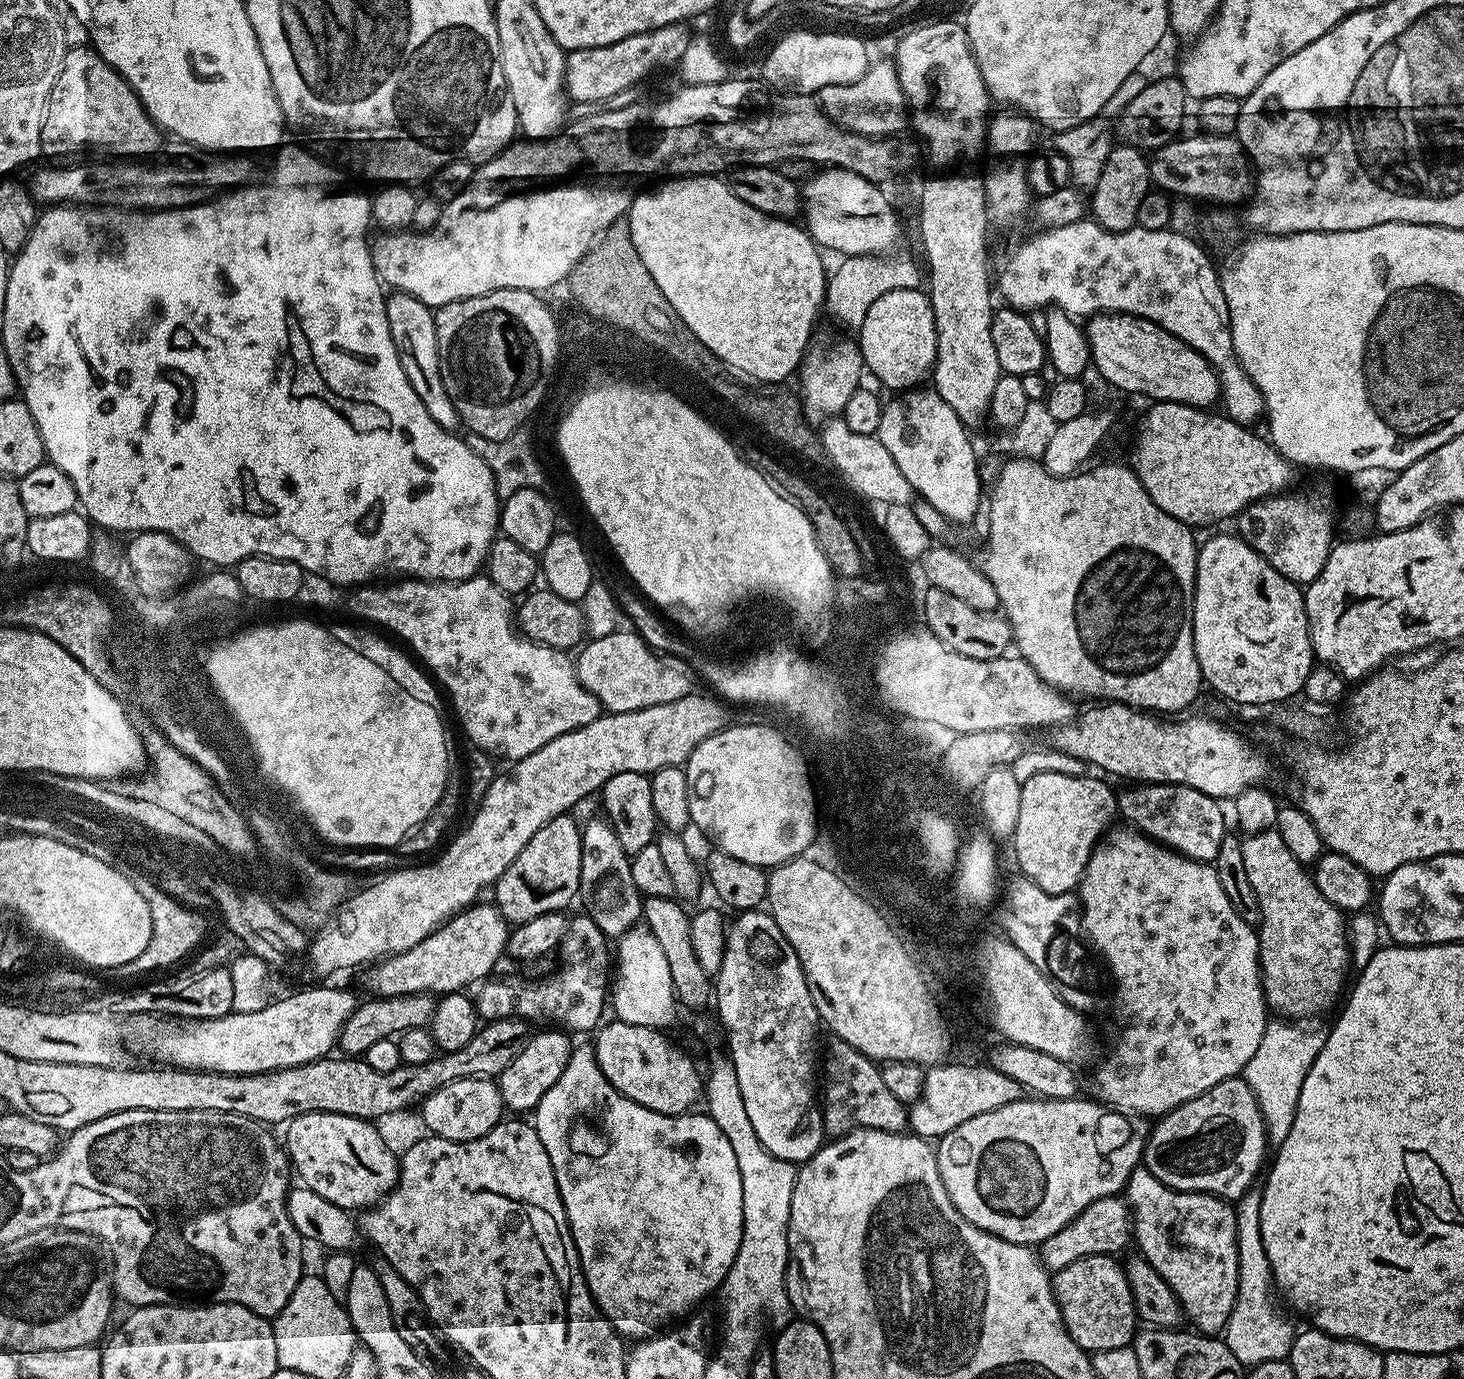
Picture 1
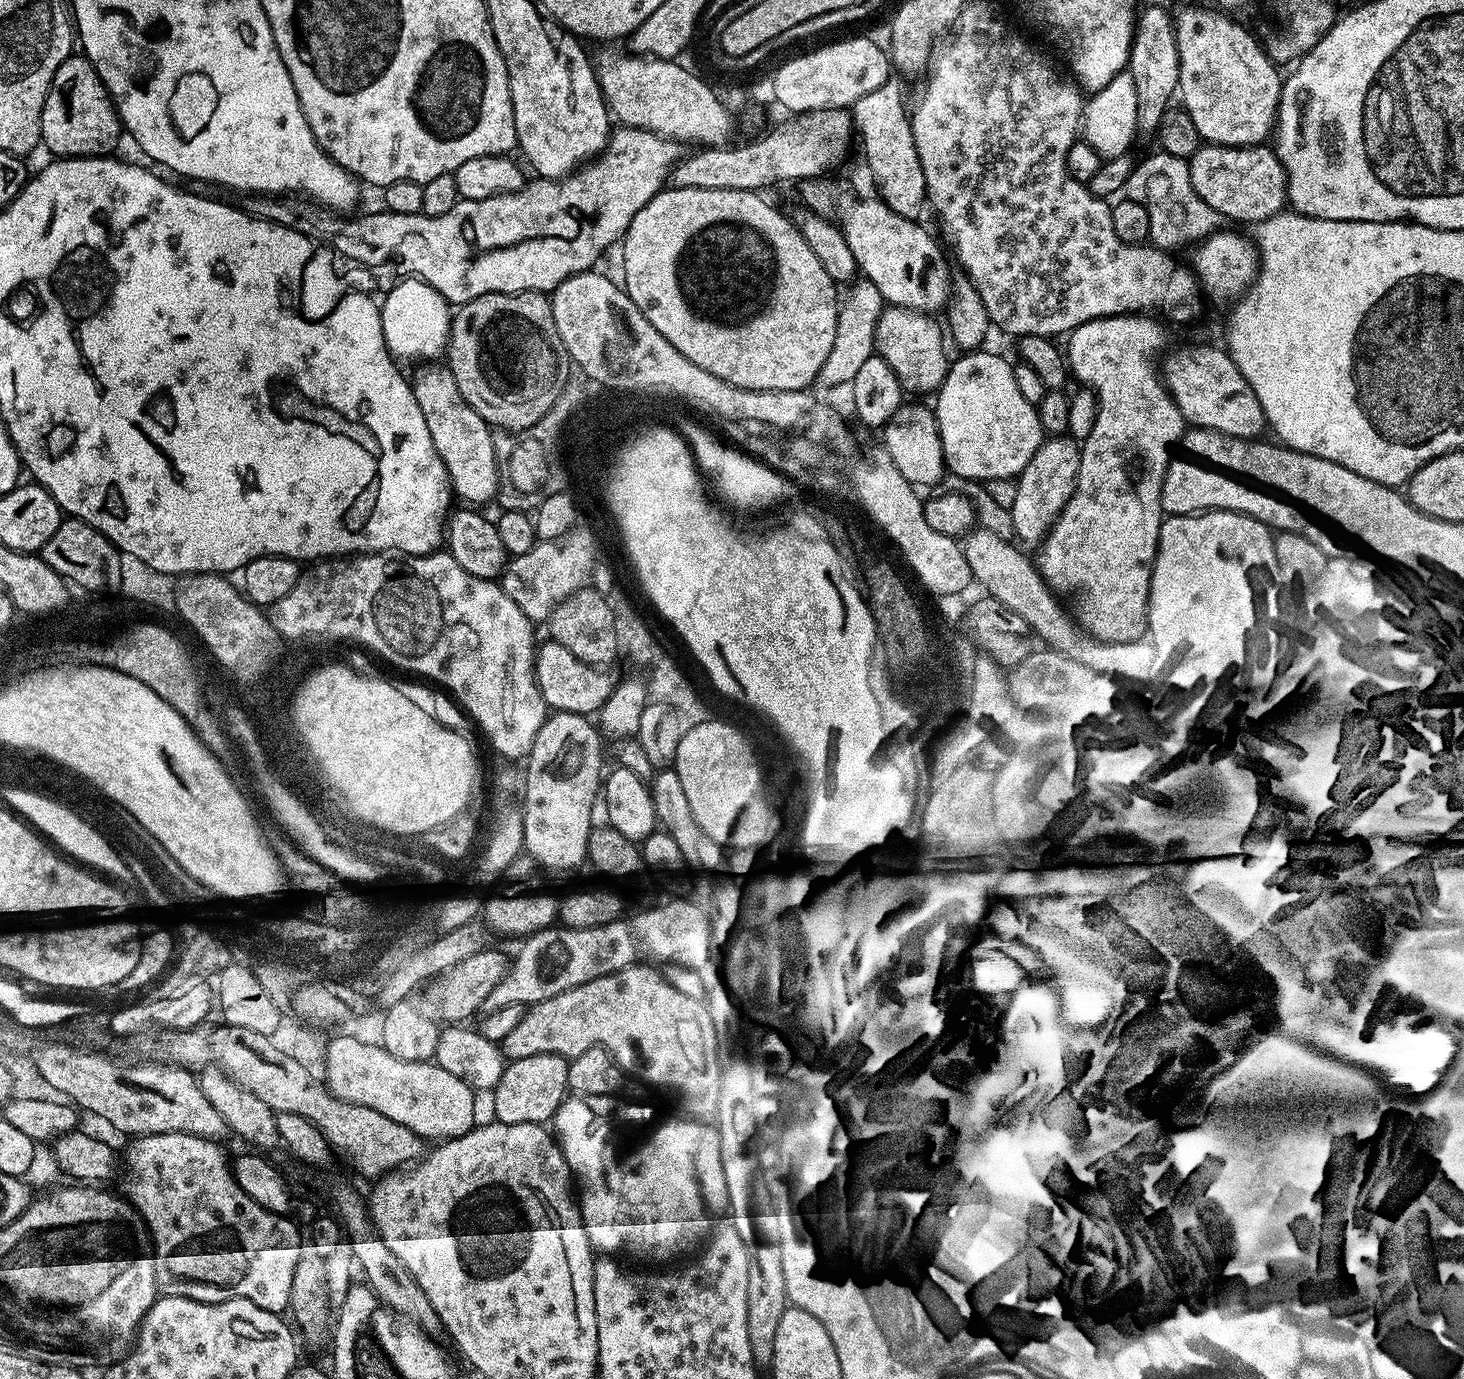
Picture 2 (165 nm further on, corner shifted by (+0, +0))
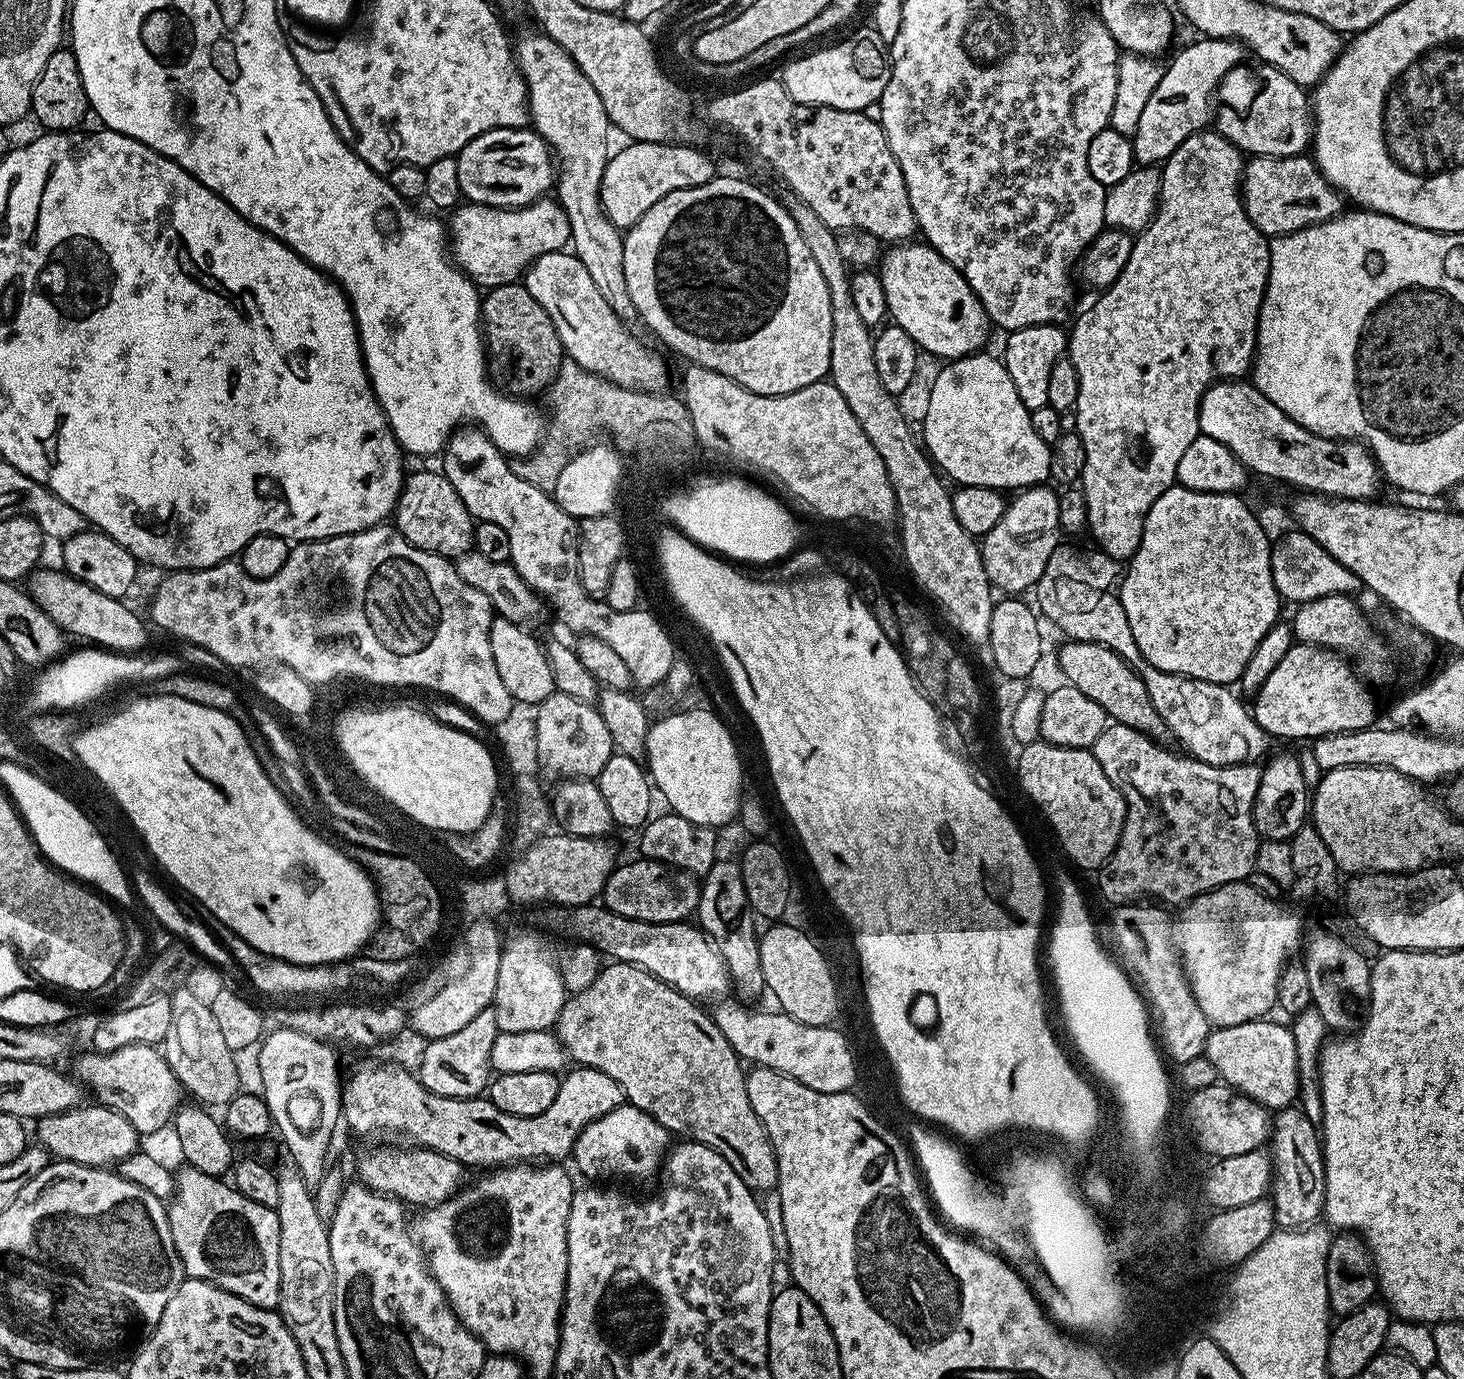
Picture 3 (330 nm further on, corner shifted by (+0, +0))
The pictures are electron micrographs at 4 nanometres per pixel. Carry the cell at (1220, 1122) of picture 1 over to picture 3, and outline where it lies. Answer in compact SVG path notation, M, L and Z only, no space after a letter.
M1281 1108L1275 1113L1270 1133L1272 1187L1276 1222L1284 1230L1300 1230L1321 1219L1324 1210L1324 1150L1317 1125L1306 1118L1303 1108Z

